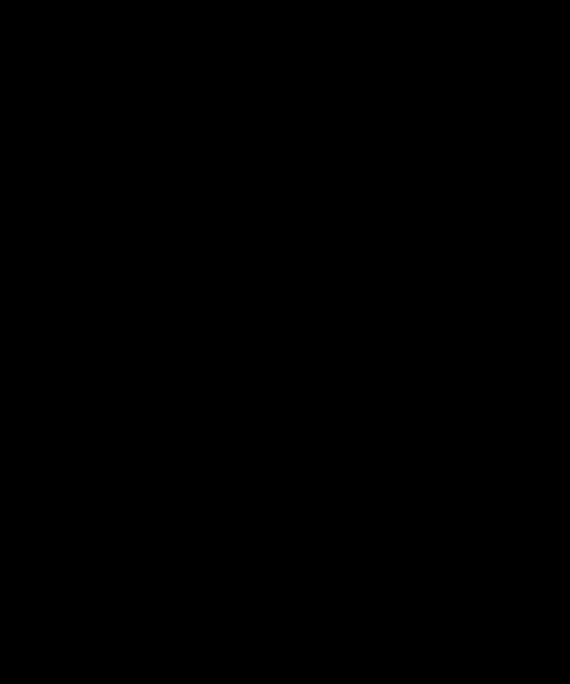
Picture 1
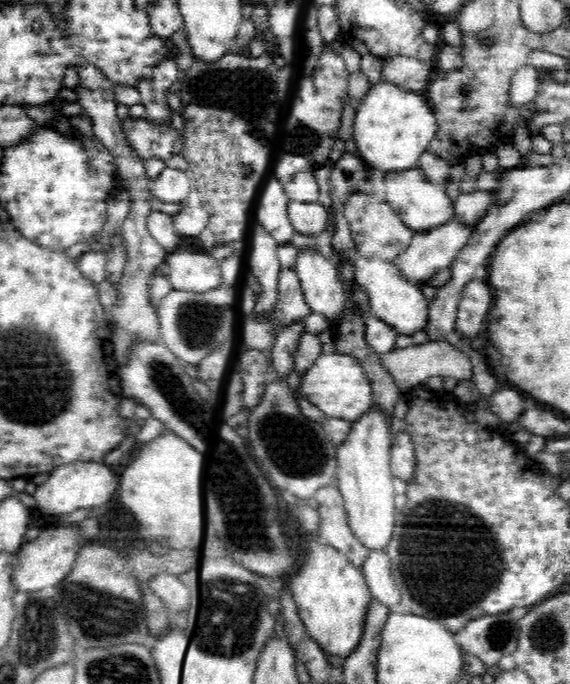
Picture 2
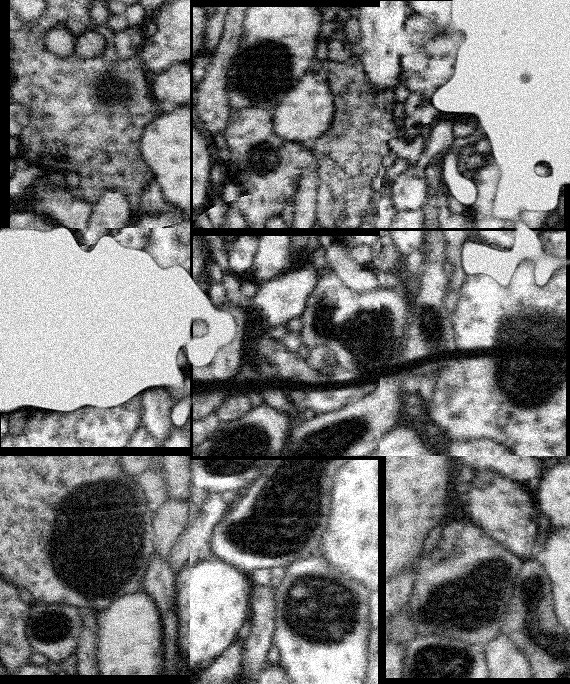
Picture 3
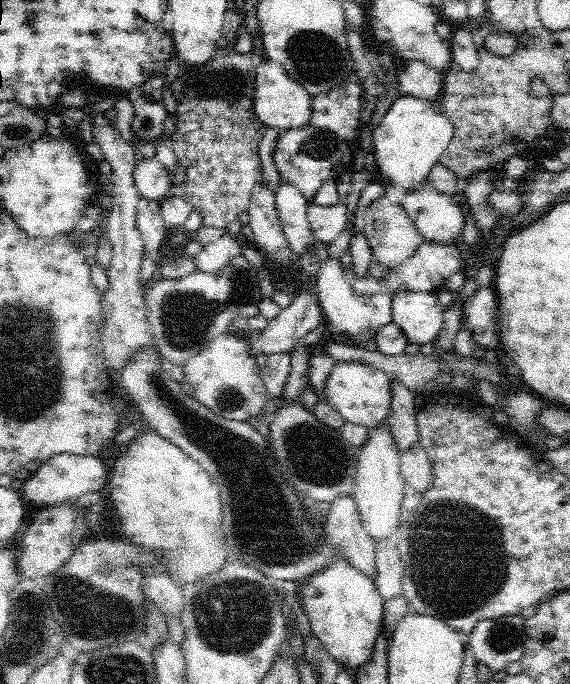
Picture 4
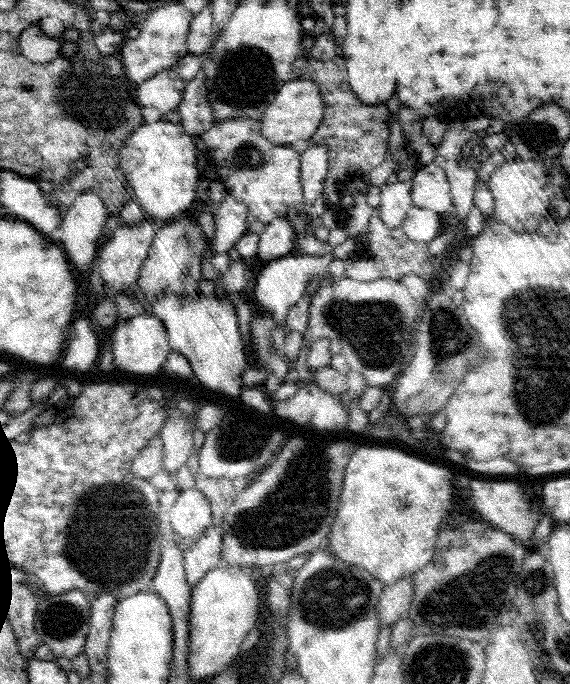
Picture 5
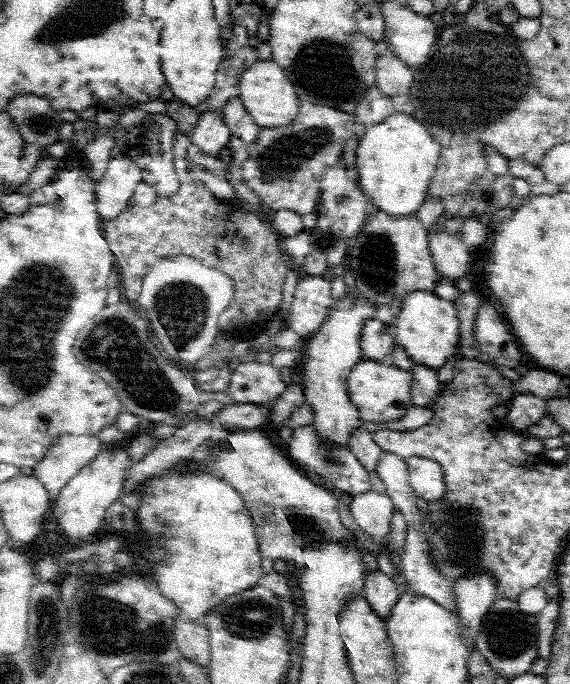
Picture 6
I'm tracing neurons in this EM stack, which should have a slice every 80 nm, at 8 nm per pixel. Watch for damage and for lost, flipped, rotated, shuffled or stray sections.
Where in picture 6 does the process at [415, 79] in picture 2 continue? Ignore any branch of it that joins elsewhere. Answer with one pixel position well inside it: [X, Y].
[394, 77]

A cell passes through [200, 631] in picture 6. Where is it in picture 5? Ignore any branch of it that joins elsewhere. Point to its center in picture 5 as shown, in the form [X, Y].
[393, 604]

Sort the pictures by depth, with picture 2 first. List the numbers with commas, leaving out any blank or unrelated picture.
2, 4, 3, 5, 6

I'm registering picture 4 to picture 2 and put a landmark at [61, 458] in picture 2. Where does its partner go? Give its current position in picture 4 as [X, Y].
[50, 454]

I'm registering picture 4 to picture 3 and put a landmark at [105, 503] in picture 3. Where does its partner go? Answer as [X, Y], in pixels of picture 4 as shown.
[452, 522]

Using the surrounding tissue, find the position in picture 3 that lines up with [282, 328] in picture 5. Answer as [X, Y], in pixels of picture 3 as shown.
[279, 339]

